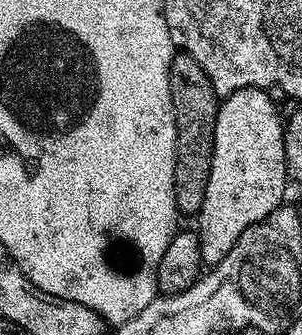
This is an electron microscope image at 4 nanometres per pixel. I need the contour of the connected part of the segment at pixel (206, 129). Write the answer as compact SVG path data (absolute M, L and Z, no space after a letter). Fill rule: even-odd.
M178 51L173 57L169 67L169 85L171 86L171 98L175 110L175 126L177 137L175 138L175 206L178 213L196 217L203 206L203 198L207 198L207 178L211 178L211 158L215 150L215 122L217 121L217 109L219 97L211 86L207 74L203 74L203 66L195 62L187 53Z

